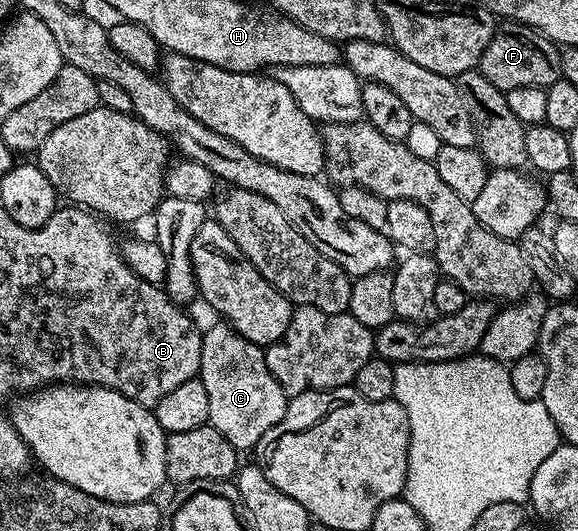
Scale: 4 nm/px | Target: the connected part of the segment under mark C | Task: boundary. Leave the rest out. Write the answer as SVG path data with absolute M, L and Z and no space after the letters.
M218 324L203 334L198 375L209 395L209 424L221 431L235 450L251 451L269 427L281 423L289 396L266 366L264 350L236 333L230 325Z

